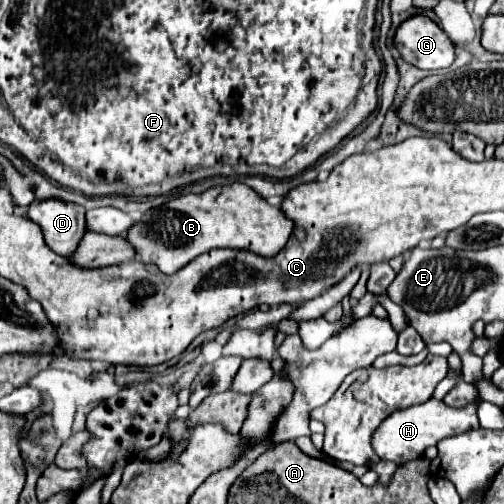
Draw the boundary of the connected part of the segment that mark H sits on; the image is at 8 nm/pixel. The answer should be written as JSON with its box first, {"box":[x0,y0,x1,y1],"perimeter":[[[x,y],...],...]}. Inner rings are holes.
{"box":[372,399,478,465],"perimeter":[[[428,399],[426,403],[420,403],[420,405],[402,409],[402,411],[394,411],[394,415],[390,415],[390,419],[384,419],[382,427],[374,431],[372,447],[380,459],[388,459],[398,465],[418,459],[422,457],[426,447],[436,445],[440,439],[478,429],[476,407],[478,405],[466,405],[462,409],[452,409],[452,407],[446,407],[442,401]]]}

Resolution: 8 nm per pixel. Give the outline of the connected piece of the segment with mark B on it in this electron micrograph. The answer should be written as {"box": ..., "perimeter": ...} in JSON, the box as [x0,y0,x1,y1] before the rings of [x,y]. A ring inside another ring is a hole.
{"box":[124,183,292,275],"perimeter":[[[232,183],[210,187],[200,195],[180,195],[158,209],[150,209],[142,221],[132,223],[124,239],[138,251],[136,259],[156,265],[164,275],[174,275],[194,257],[216,249],[250,249],[262,257],[278,253],[292,233],[292,221],[278,207],[268,205],[248,185]]]}

